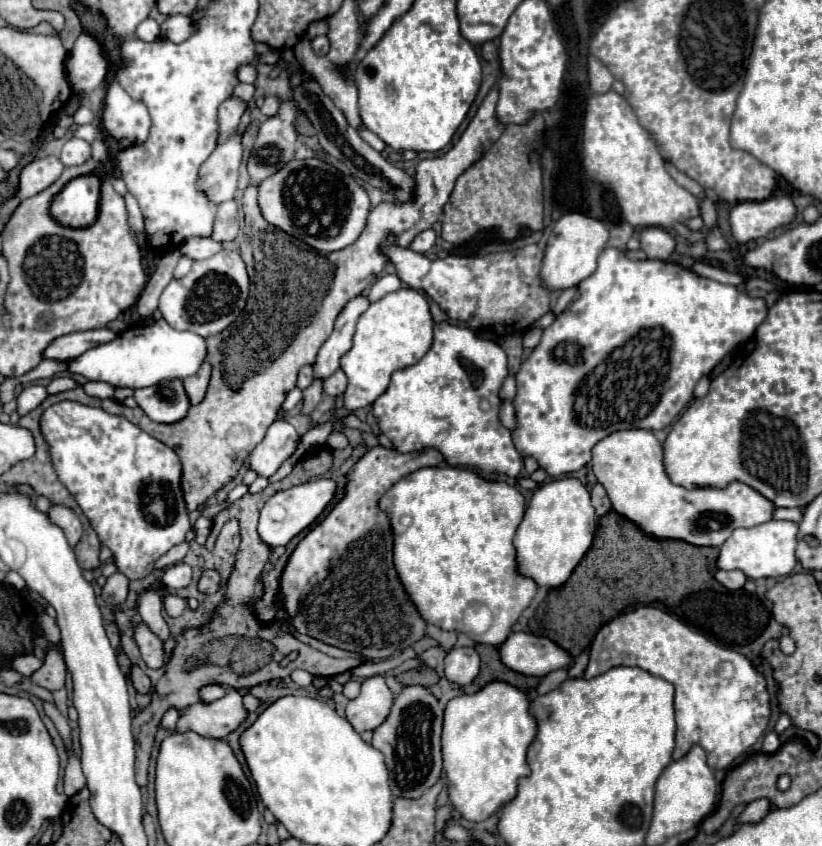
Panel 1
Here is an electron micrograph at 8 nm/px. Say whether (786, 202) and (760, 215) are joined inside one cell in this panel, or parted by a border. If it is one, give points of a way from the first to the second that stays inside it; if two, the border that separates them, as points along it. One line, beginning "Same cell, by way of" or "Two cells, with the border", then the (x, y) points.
Same cell, by way of (763, 219)

